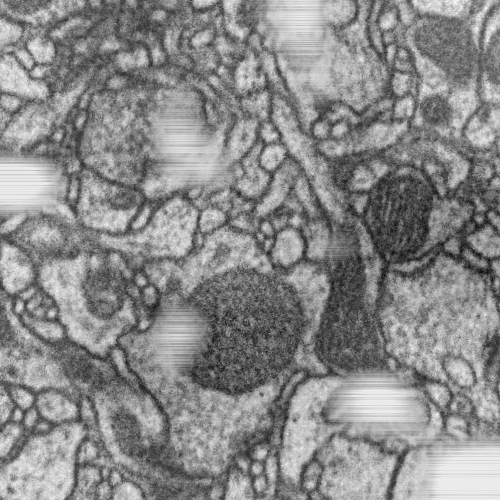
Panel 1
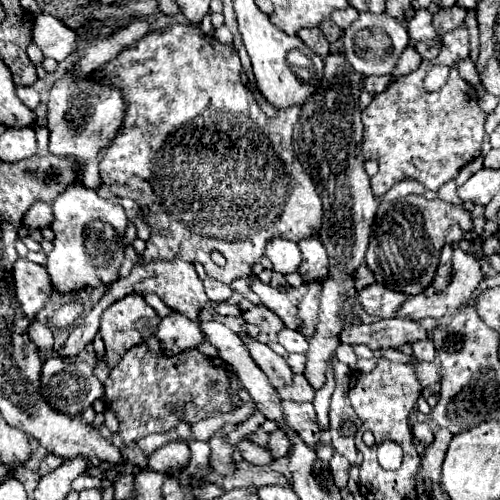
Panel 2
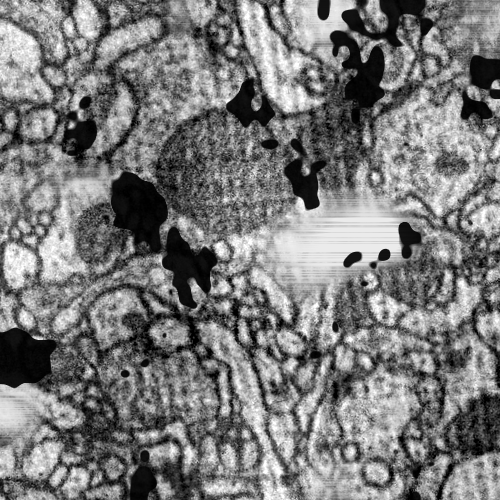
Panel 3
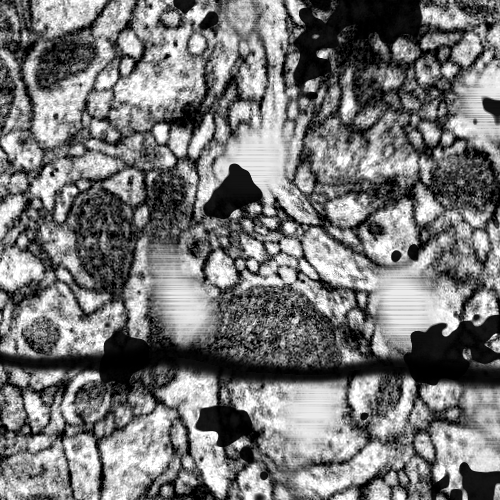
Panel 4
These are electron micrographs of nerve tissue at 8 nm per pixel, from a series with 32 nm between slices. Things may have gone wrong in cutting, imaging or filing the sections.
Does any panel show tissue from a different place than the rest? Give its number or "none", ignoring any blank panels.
none

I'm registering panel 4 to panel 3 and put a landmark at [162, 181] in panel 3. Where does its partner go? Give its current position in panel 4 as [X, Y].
[336, 352]

